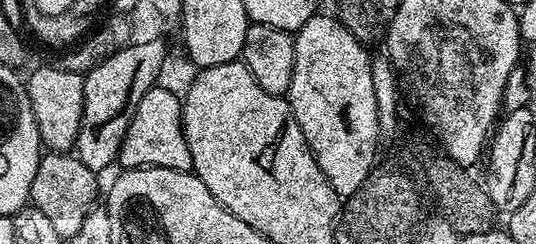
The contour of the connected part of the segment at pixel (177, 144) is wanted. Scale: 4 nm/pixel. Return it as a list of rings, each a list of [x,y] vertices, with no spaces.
[[[159,83],[152,85],[149,91],[145,91],[141,103],[137,103],[137,111],[119,148],[118,164],[123,169],[165,167],[173,171],[192,172],[193,155],[189,155],[189,143],[183,134],[183,102],[180,94],[161,86]]]

